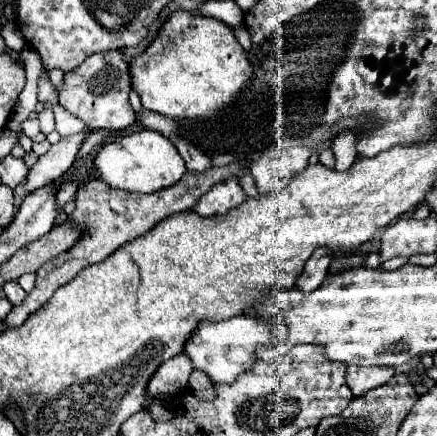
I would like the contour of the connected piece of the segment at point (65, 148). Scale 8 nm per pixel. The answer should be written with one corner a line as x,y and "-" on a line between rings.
79,132
75,136
61,138
57,144
49,148
47,154
39,156
39,160
29,168
29,174
25,178
27,192
33,192
35,188
41,188
43,184
57,180
63,172
67,172
79,152
85,134
87,132

